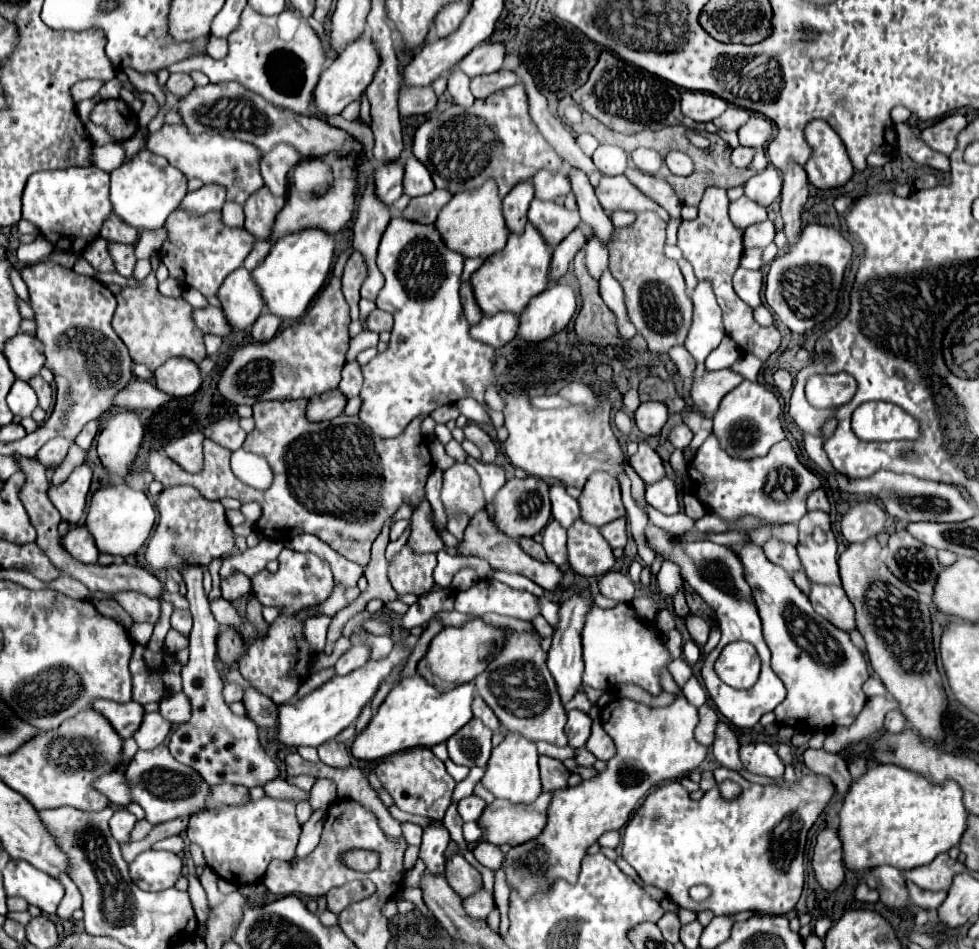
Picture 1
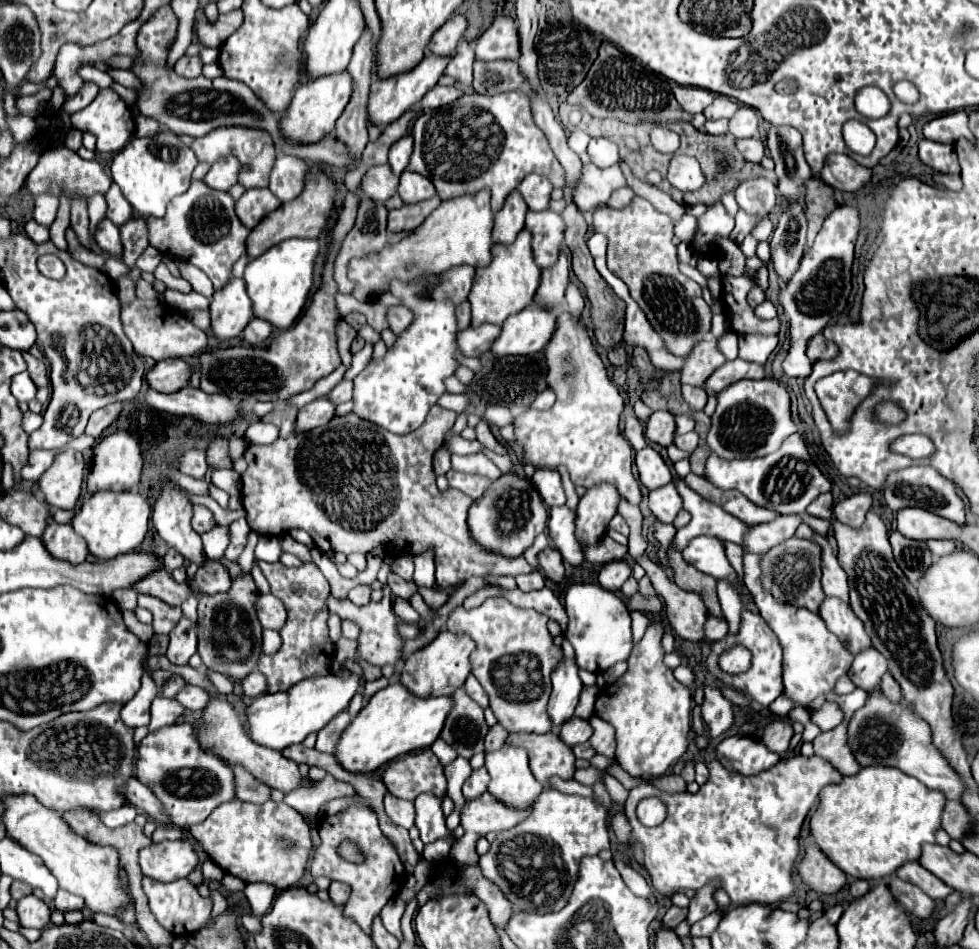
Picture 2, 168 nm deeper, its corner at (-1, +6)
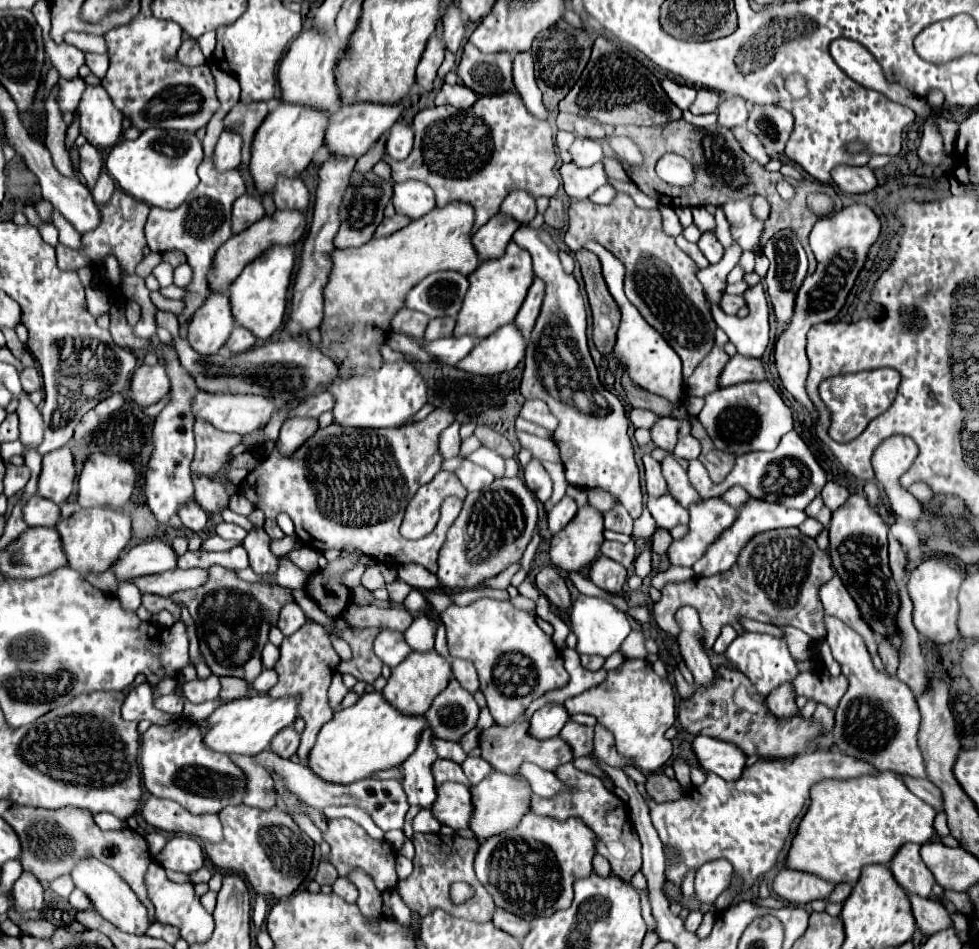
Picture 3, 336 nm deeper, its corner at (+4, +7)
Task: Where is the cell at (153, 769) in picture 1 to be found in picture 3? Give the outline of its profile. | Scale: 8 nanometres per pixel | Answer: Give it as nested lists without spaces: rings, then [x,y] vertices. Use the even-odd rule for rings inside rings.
[[[175,719],[169,725],[151,725],[141,739],[141,773],[145,789],[155,797],[177,801],[191,813],[219,813],[227,805],[241,805],[245,799],[245,773],[227,755],[213,753],[201,741],[199,725],[189,719]]]

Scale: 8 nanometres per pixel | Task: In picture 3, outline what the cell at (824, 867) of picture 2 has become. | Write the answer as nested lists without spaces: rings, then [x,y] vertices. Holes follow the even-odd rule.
[[[781,869],[773,881],[773,891],[795,905],[807,905],[815,899],[827,899],[833,891],[833,883],[813,877],[809,873]]]

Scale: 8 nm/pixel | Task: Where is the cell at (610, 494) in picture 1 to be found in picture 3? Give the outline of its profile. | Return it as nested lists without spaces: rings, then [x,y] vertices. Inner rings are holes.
[[[591,505],[581,507],[577,511],[577,515],[573,517],[573,521],[565,529],[561,529],[561,533],[557,533],[557,537],[551,537],[551,547],[549,547],[551,565],[557,569],[563,569],[567,573],[581,571],[597,557],[601,543],[603,543],[603,515],[601,515],[601,511],[597,511]]]

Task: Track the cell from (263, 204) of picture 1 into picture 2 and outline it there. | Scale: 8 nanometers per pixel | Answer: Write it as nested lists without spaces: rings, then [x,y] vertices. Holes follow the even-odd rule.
[[[254,188],[246,190],[236,202],[236,214],[240,222],[252,230],[266,214],[276,210],[280,204],[282,202],[278,202],[278,198],[274,198],[274,194],[268,188]]]

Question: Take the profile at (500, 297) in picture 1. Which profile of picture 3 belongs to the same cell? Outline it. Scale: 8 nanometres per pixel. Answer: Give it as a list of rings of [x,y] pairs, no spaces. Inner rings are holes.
[[[515,241],[507,245],[503,257],[493,261],[483,261],[469,277],[469,291],[463,299],[463,307],[457,315],[457,325],[453,329],[453,337],[461,337],[465,333],[473,333],[473,337],[489,337],[501,325],[513,323],[527,289],[533,283],[533,269],[531,269],[531,255],[521,249]]]

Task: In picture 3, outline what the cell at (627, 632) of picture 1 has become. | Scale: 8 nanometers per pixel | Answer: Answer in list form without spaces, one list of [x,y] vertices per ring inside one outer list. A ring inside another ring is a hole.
[[[577,595],[573,599],[569,623],[573,633],[577,635],[577,653],[589,653],[589,655],[597,653],[603,657],[609,657],[611,653],[615,653],[631,631],[627,615],[623,611],[615,609],[609,601],[601,597],[587,597],[587,595]]]

